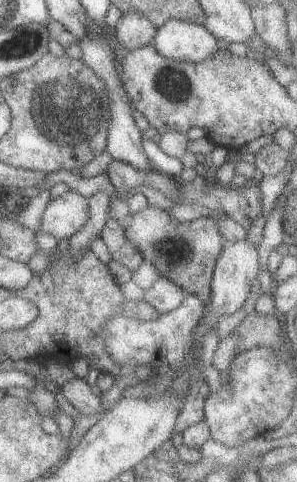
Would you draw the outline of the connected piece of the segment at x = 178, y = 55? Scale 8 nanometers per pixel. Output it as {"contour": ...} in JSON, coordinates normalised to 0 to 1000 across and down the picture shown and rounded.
{"contour":[[[562,39],[505,83],[549,120],[596,129],[670,129],[734,106],[731,83],[677,50]]]}

